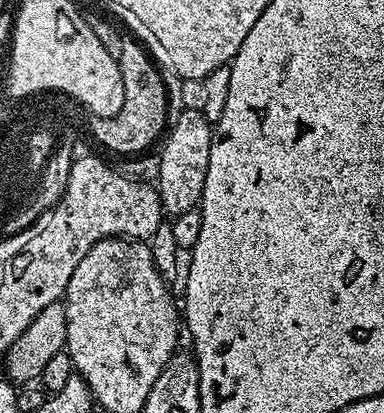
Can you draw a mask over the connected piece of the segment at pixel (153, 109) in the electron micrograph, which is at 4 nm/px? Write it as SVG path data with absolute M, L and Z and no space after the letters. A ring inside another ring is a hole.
M127 31L120 32L116 49L113 58L118 62L118 74L122 74L122 110L113 116L93 119L92 136L102 147L109 148L115 154L131 156L134 152L149 151L153 147L152 143L165 135L170 120L168 88L164 85L165 77L161 69L149 56L148 49Z

